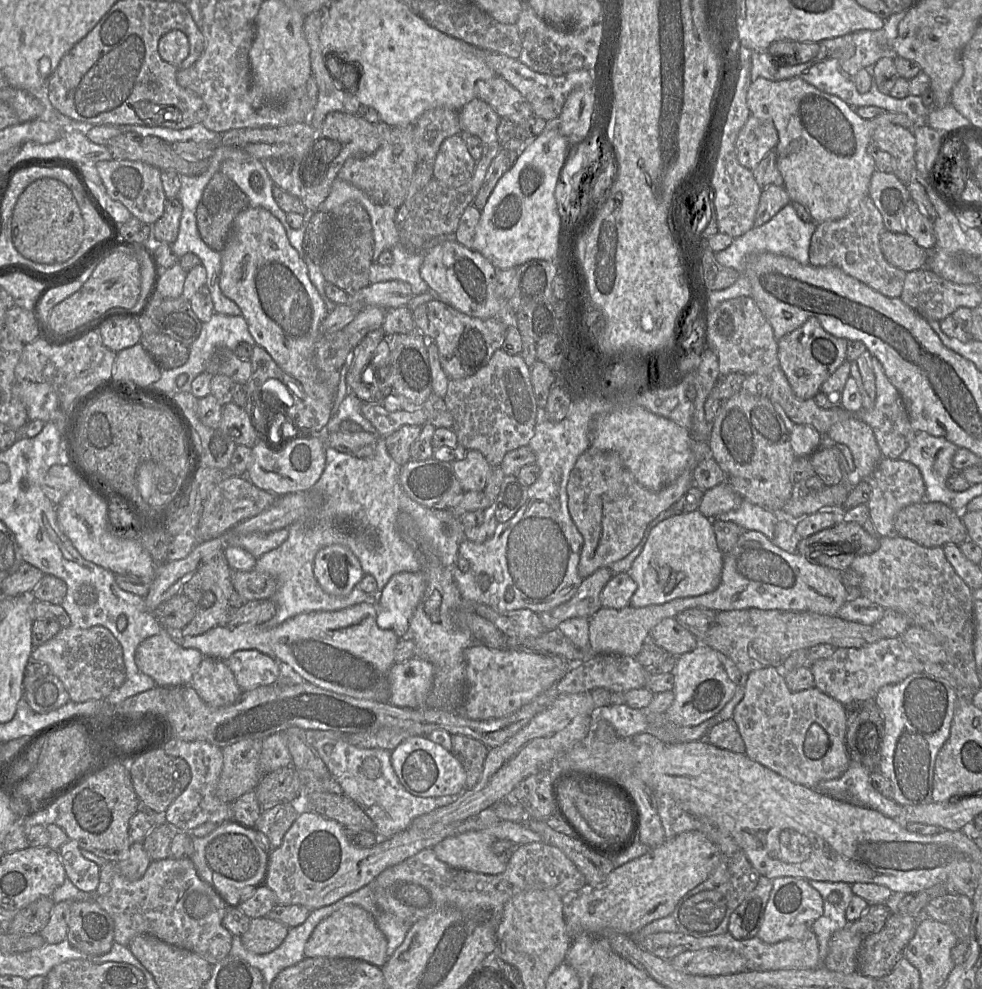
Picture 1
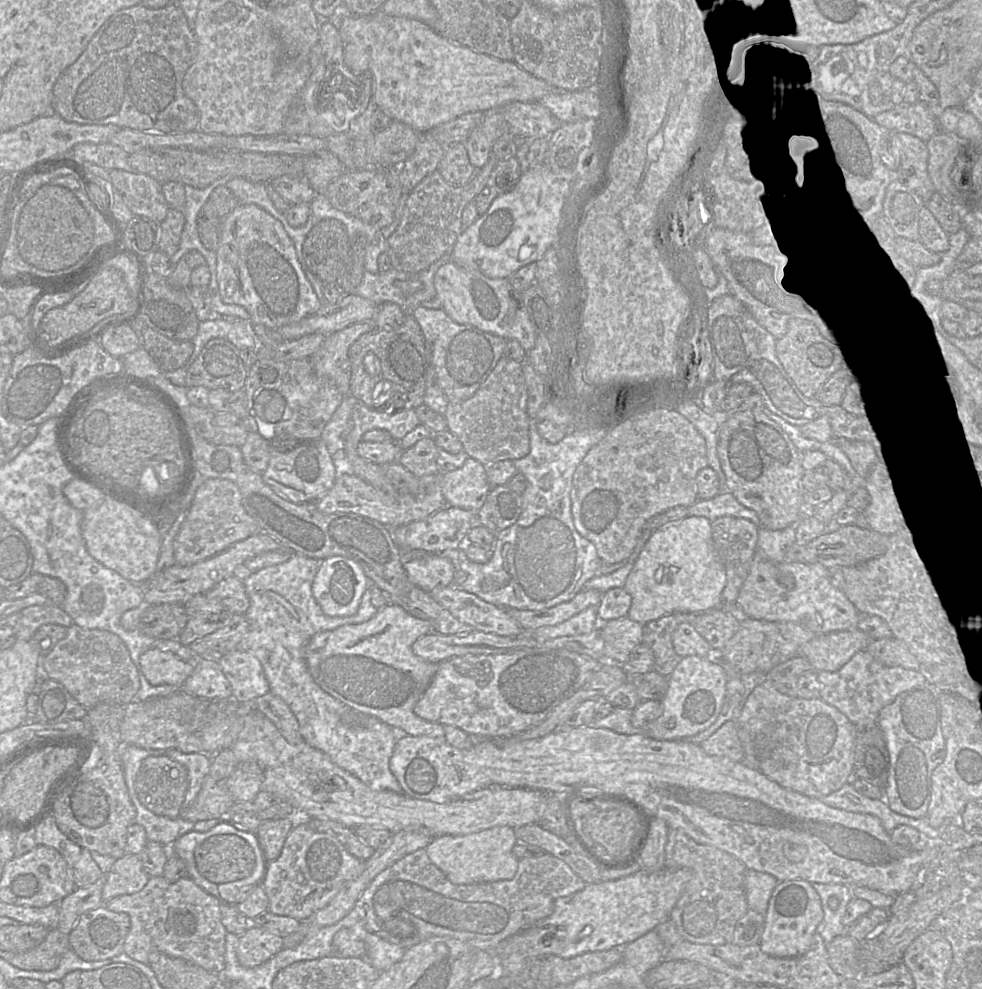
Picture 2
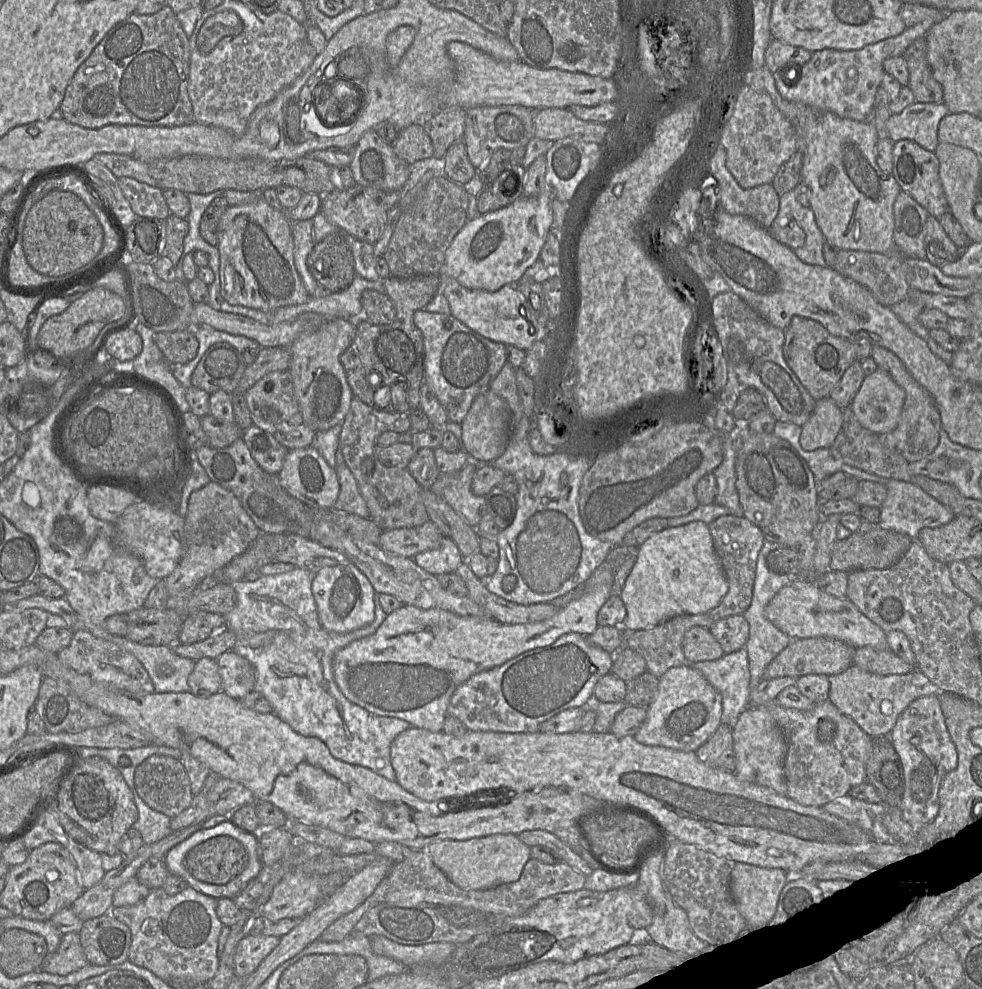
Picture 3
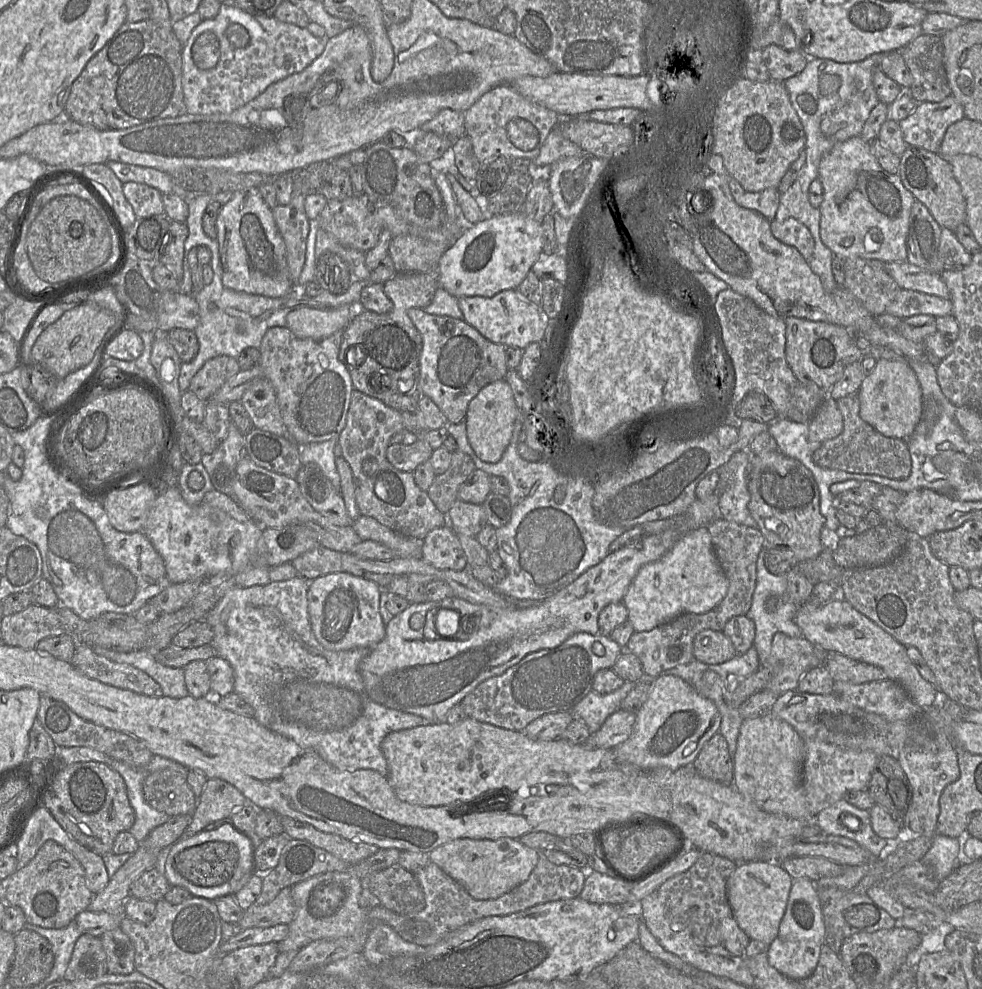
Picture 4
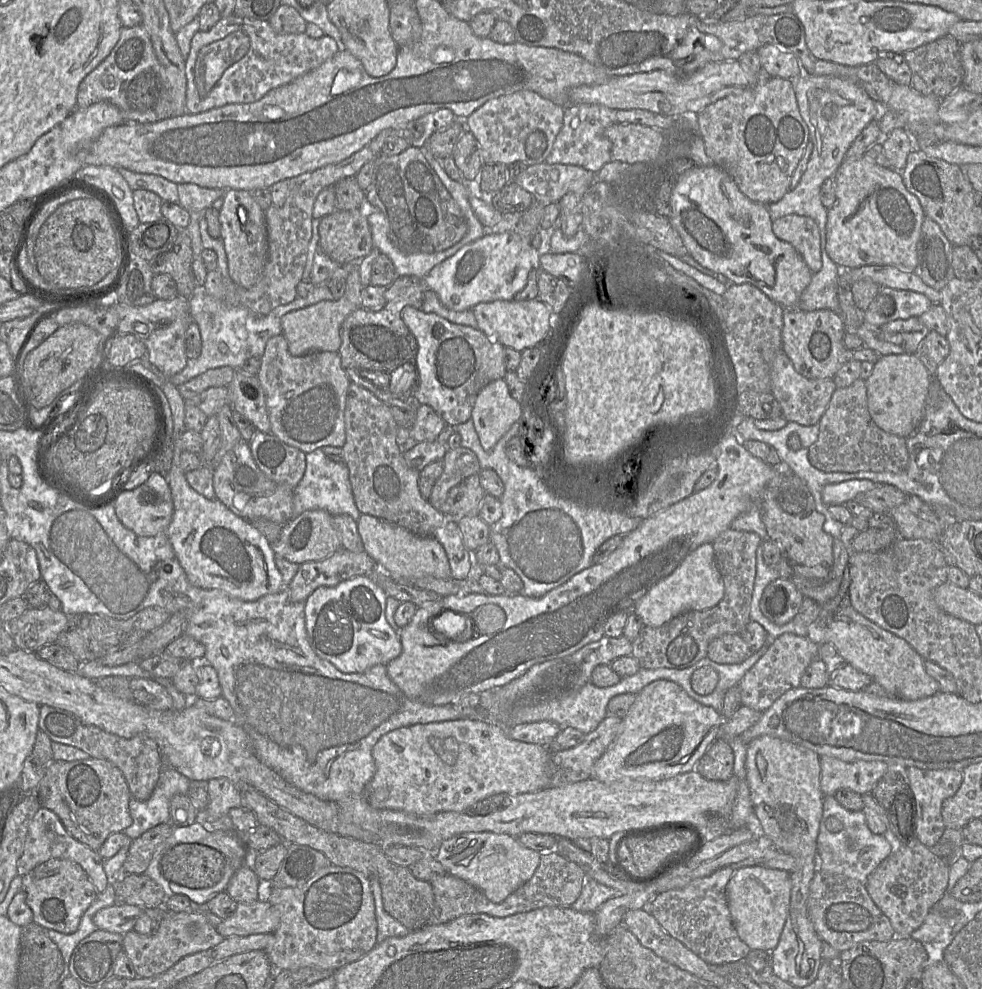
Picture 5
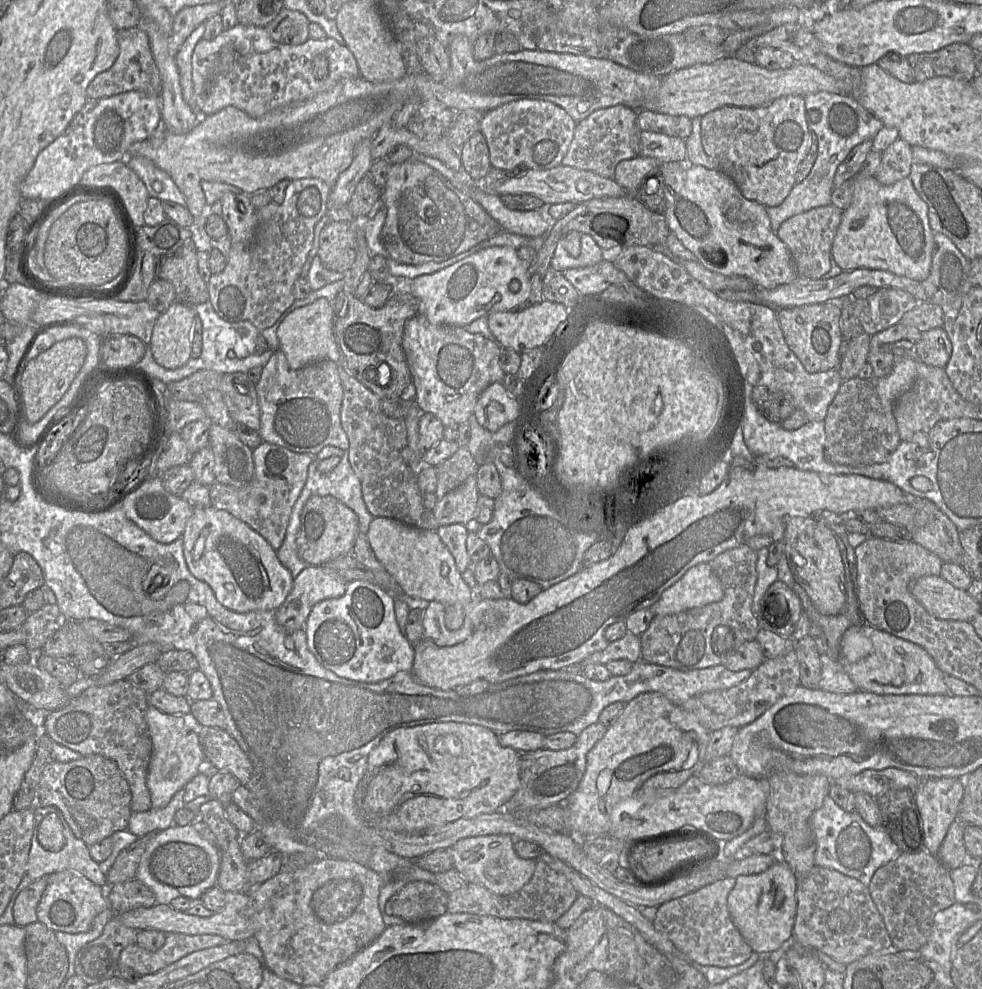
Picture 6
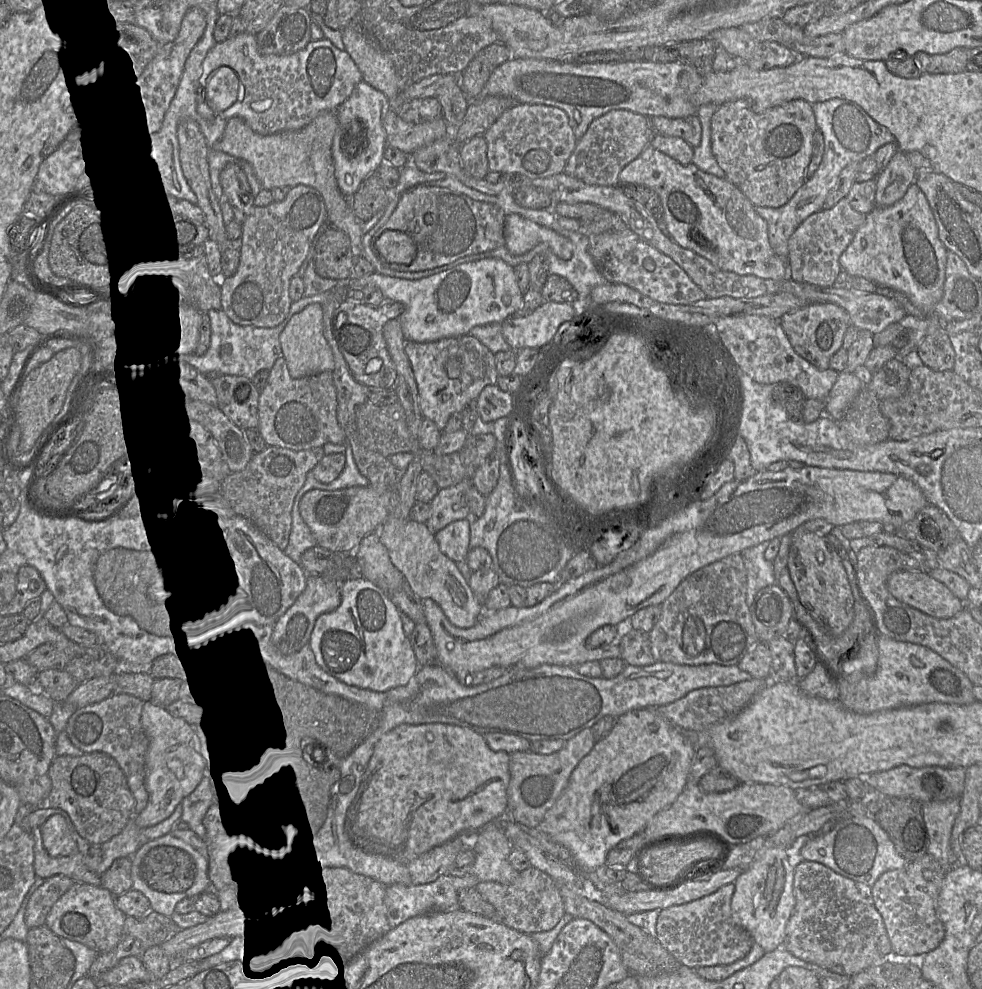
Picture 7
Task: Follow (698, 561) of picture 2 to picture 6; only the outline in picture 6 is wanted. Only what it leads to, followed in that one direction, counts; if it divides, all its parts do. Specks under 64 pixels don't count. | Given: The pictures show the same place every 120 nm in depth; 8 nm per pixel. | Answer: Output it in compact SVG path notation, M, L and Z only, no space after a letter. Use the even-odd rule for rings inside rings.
M710 563L690 568L675 584L666 589L650 609L655 616L677 614L718 602L724 591Z

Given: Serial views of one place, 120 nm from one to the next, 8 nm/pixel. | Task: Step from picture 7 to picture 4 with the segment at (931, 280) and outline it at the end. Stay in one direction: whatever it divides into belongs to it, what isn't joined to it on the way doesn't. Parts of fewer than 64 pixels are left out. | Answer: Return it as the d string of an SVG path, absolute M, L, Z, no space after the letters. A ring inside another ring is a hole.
M860 136L852 137L846 141L839 142L822 158L818 168L818 178L823 185L823 201L819 207L820 218L820 237L822 242L827 246L834 255L843 259L847 258L863 258L875 259L884 263L888 262L904 262L907 260L907 237L910 226L911 207L914 203L914 196L904 188L898 174L890 174L884 170L878 163L871 148L871 142L864 141Z

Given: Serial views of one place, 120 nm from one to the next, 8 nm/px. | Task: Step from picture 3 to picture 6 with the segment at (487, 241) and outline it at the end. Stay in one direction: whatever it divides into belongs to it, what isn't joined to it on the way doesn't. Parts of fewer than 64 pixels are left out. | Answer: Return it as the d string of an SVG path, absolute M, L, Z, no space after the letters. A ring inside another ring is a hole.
M492 246L489 248L485 248L483 250L480 250L444 269L441 269L435 273L428 274L428 275L422 275L415 279L408 279L408 278L393 278L392 283L384 283L384 284L391 284L393 287L393 293L395 291L409 291L412 293L420 302L419 307L419 314L425 316L428 321L432 324L448 324L448 325L456 325L463 327L472 321L483 317L488 316L491 313L494 312L502 312L502 311L510 311L513 309L517 309L521 304L523 304L526 299L529 297L530 292L530 274L528 273L528 270L524 267L521 260L518 257L517 249L510 247L510 246Z

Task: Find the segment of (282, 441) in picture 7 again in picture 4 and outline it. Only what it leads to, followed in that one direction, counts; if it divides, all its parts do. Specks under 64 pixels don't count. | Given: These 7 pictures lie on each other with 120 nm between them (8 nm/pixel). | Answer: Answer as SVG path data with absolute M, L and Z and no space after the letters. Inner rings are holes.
M270 328L262 339L260 367L274 387L287 430L297 445L338 439L346 425L354 391L346 367L339 361L343 331L322 340L300 339L289 328Z

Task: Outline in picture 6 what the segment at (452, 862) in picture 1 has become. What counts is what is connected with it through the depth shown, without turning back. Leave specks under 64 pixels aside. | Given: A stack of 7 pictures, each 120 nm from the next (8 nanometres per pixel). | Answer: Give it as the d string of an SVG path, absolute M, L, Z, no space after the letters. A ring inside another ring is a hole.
M483 835L457 841L449 849L453 868L468 882L489 891L507 896L519 891L531 879L536 867L535 859L523 859L514 849L514 839L509 835Z

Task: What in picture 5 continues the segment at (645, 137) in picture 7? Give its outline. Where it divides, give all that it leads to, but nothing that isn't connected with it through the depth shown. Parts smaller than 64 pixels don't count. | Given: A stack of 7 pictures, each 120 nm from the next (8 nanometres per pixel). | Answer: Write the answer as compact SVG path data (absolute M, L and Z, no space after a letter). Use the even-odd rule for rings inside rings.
M568 104L564 111L563 126L545 162L580 166L598 173L606 163L611 161L611 142L605 136L605 129L617 123L615 115L615 109L603 105Z

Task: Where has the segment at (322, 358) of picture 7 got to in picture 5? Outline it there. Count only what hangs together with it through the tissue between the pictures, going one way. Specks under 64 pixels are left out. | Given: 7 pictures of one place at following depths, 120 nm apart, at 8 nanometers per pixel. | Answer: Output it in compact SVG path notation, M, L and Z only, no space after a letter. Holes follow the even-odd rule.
M346 278L346 292L338 300L324 300L311 306L291 311L281 319L282 334L293 356L303 356L318 351L339 352L341 346L341 326L355 310L362 307L360 278Z

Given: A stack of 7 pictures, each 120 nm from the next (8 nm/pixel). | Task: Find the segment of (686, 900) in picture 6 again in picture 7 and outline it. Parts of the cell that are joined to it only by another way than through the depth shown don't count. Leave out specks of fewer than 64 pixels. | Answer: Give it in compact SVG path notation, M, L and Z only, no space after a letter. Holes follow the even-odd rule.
M728 883L707 896L660 911L656 923L656 939L680 965L691 969L728 965L748 954L753 939L732 916L731 899L734 891L734 883Z

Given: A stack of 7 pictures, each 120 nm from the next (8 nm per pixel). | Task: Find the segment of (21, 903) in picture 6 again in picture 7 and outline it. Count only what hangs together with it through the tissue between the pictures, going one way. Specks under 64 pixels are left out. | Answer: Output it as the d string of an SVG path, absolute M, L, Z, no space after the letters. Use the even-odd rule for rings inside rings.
M55 875L33 893L25 912L25 923L29 929L45 925L46 917L53 905L75 883L71 878L64 875Z

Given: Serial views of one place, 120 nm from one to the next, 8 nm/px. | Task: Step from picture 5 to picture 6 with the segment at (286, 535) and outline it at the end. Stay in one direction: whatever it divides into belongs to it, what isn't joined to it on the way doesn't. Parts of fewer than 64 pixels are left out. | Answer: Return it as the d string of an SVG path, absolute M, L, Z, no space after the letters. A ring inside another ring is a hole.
M312 496L305 503L296 539L298 555L308 565L321 566L326 562L351 555L359 535L359 522L355 512L332 496Z

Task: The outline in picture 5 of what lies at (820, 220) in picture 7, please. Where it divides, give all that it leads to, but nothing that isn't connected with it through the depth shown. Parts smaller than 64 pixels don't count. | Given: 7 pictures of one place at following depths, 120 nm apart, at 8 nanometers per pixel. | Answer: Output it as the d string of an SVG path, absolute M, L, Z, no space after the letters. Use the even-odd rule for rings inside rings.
M785 215L772 221L772 229L778 239L790 243L799 252L812 273L821 269L820 230L811 217Z

